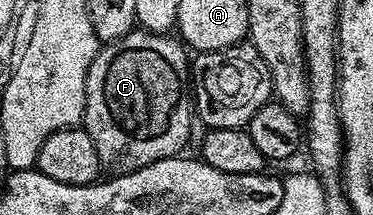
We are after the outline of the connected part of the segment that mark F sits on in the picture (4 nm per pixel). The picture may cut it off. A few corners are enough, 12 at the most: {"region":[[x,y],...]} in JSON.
{"region":[[134,29],[106,42],[83,126],[106,172],[184,152],[191,59]]}

